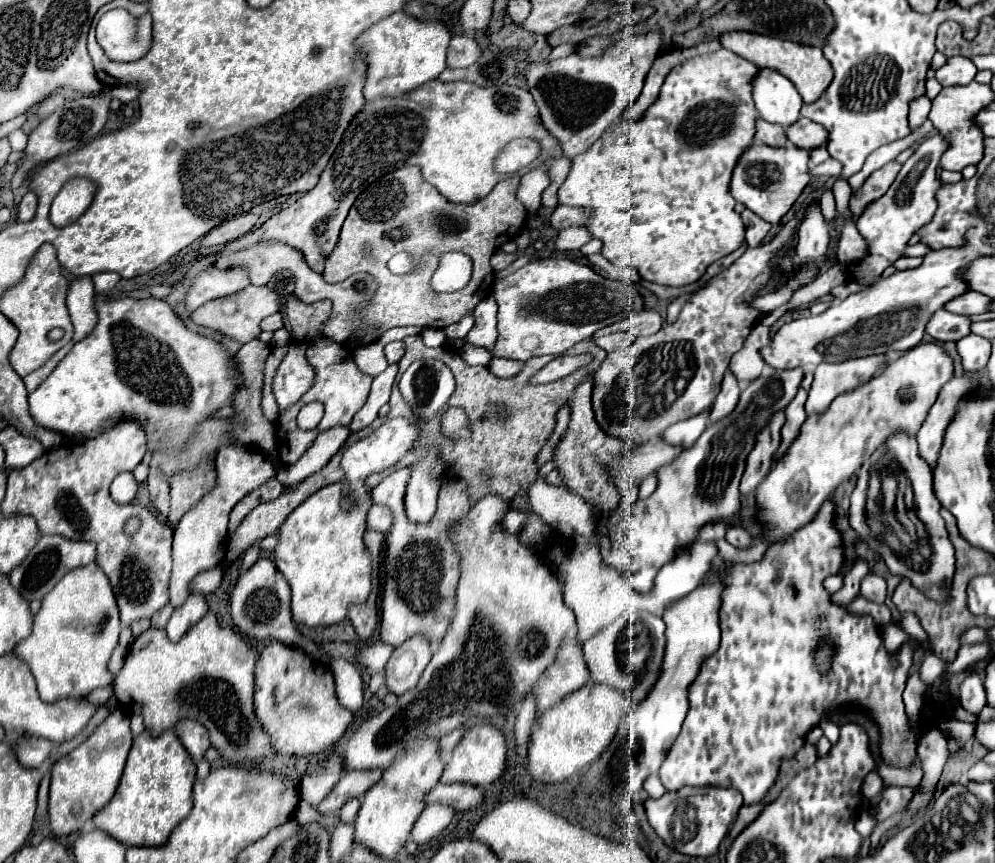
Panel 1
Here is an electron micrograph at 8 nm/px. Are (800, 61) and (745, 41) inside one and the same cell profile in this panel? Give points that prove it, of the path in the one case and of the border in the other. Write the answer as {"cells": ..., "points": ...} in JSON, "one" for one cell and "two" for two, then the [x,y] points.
{"cells":"one","points":[[799,57],[745,51]]}

